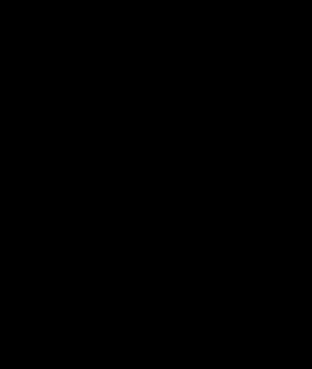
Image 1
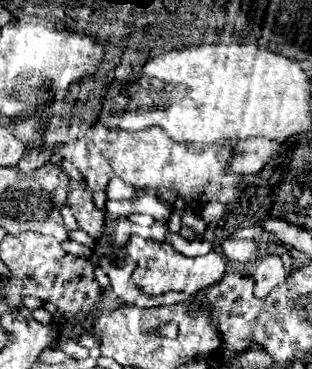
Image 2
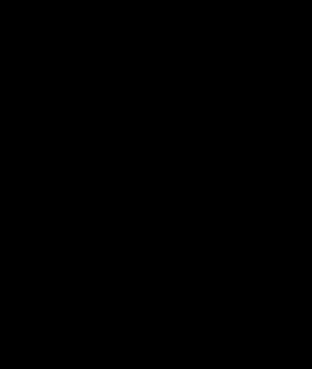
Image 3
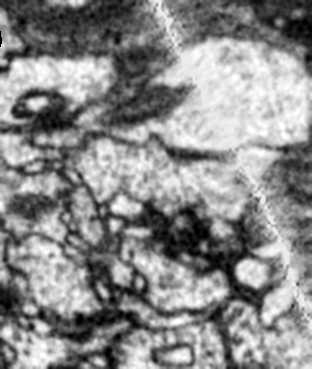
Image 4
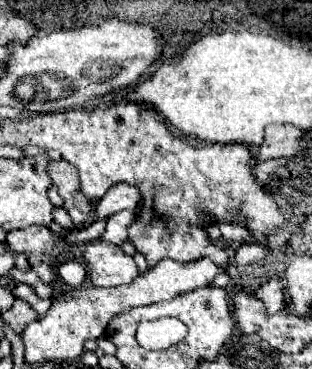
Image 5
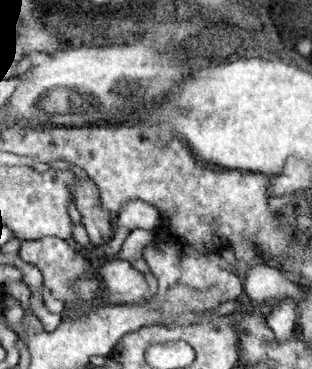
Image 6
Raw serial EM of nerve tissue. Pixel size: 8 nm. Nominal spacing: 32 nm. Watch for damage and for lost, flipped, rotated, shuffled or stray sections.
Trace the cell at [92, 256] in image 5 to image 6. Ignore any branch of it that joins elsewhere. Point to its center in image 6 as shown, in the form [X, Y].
[123, 283]

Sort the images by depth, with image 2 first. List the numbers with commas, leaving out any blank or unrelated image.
2, 4, 6, 5

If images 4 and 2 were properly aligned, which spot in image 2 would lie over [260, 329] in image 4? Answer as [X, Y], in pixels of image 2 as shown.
[256, 302]

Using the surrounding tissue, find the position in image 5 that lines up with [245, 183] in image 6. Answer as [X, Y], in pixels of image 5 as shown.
[224, 156]

